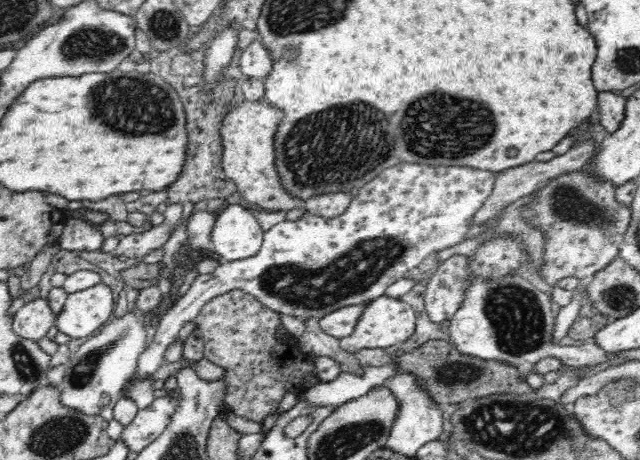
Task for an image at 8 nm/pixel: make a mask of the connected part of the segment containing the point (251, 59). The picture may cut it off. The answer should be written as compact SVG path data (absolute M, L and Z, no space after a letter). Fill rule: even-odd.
M261 37L254 39L238 57L239 67L246 79L257 79L265 84L275 69L275 60Z

